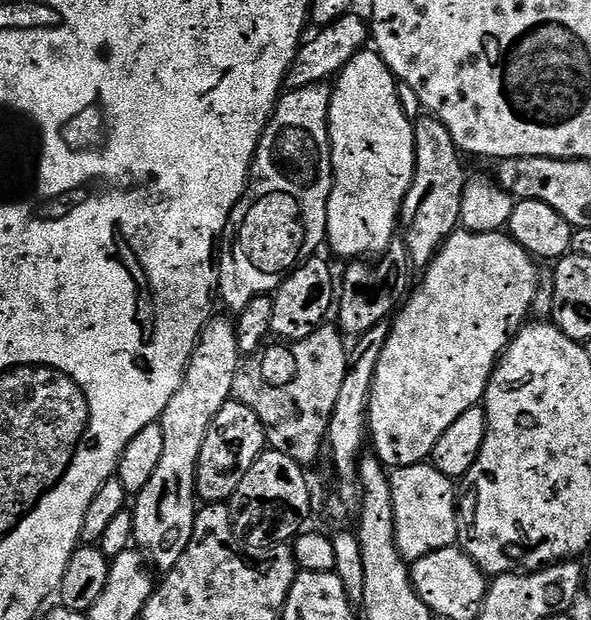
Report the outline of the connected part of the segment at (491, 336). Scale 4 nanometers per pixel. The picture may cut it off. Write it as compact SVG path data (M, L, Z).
M457 229L453 231L449 239L445 239L440 247L440 252L432 258L426 270L423 272L424 280L412 291L412 296L408 300L403 300L402 306L395 312L388 328L386 343L382 349L381 356L374 369L374 381L372 382L372 396L368 398L368 425L367 434L370 436L370 447L373 447L375 458L384 464L385 468L403 469L423 464L431 456L434 445L466 409L477 406L483 400L484 391L488 387L488 381L492 376L492 370L496 368L500 361L500 356L504 353L509 339L520 330L522 324L529 318L528 310L532 307L532 302L536 299L536 266L537 260L528 254L526 248L518 245L515 239L507 233L491 231L490 233L474 233Z

